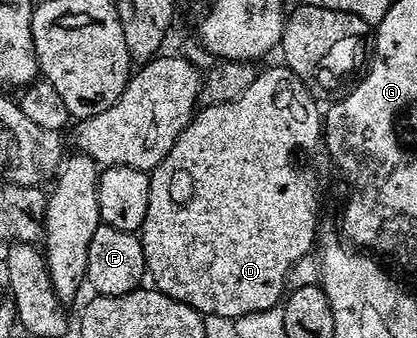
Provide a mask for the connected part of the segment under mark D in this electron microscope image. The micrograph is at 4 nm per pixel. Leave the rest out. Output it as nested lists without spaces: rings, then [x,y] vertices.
[[[277,65],[269,71],[261,70],[254,85],[250,85],[250,89],[242,93],[242,97],[228,99],[225,103],[213,103],[193,114],[188,128],[178,137],[178,141],[174,141],[170,153],[166,153],[164,160],[150,173],[150,201],[146,205],[146,217],[138,234],[146,275],[150,283],[152,279],[151,286],[155,290],[190,305],[205,317],[217,315],[218,318],[229,321],[235,321],[244,314],[268,310],[285,298],[287,274],[290,273],[291,266],[302,256],[309,254],[313,250],[312,243],[314,247],[318,239],[316,218],[320,215],[320,195],[316,192],[316,179],[310,172],[296,168],[296,147],[308,151],[322,139],[322,111],[316,108],[316,103],[307,90],[311,91],[304,80],[299,79],[287,67]]]

